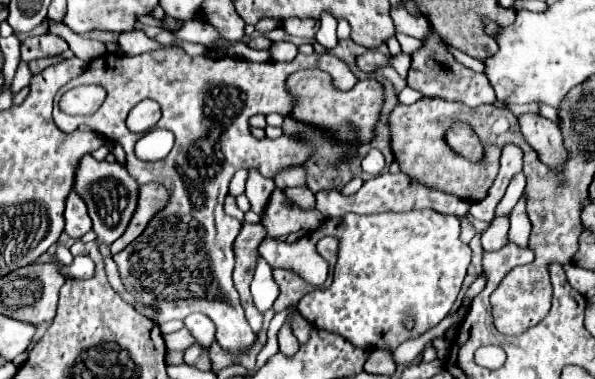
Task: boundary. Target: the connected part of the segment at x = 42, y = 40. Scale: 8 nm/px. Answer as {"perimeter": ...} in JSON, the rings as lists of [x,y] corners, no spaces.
{"perimeter":[[[47,32],[41,36],[31,36],[21,44],[21,60],[31,62],[35,58],[47,58],[47,56],[57,56],[65,52],[69,46],[63,38]]]}

